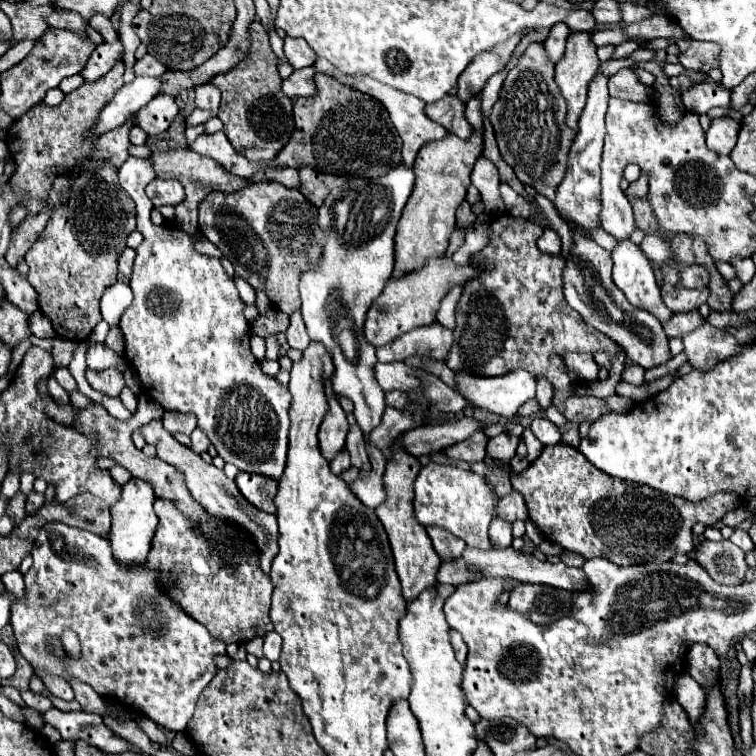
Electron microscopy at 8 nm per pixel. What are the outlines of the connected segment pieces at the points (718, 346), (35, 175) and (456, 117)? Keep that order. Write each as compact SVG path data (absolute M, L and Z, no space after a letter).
M708 321L684 335L682 341L688 361L694 365L694 369L710 369L716 363L740 353L738 349L744 345L734 335L728 335L726 329L714 327Z
M118 63L102 79L88 81L68 93L60 105L34 105L12 123L6 135L6 145L16 165L10 183L24 193L20 205L28 209L28 217L48 205L56 177L70 179L68 201L52 209L44 231L26 253L26 263L30 267L28 281L38 293L40 313L52 321L56 335L70 341L76 339L76 343L88 339L92 329L102 321L100 297L106 287L116 283L118 257L126 247L126 239L120 237L136 231L134 201L122 191L116 165L90 157L98 143L92 129L100 119L100 111L122 87L122 75L124 63Z
M444 95L442 99L428 103L426 115L462 139L472 135L472 127L464 119L464 103L458 99L458 95Z

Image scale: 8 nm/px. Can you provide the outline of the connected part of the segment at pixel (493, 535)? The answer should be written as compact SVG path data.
M496 515L490 523L490 539L498 549L510 547L512 545L512 523L508 523Z

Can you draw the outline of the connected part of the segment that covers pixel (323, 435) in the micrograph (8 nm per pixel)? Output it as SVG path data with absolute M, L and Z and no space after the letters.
M336 397L328 399L328 407L330 409L320 425L320 431L318 431L318 441L320 441L322 455L328 461L332 461L334 455L338 451L342 451L342 447L344 447L344 441L348 435L348 419L346 419L346 413L340 407Z

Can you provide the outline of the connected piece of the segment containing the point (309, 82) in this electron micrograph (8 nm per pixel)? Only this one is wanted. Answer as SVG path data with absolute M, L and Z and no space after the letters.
M304 67L294 71L284 83L282 83L282 91L296 99L296 97L312 97L316 95L316 85L314 85L314 69L312 67Z

